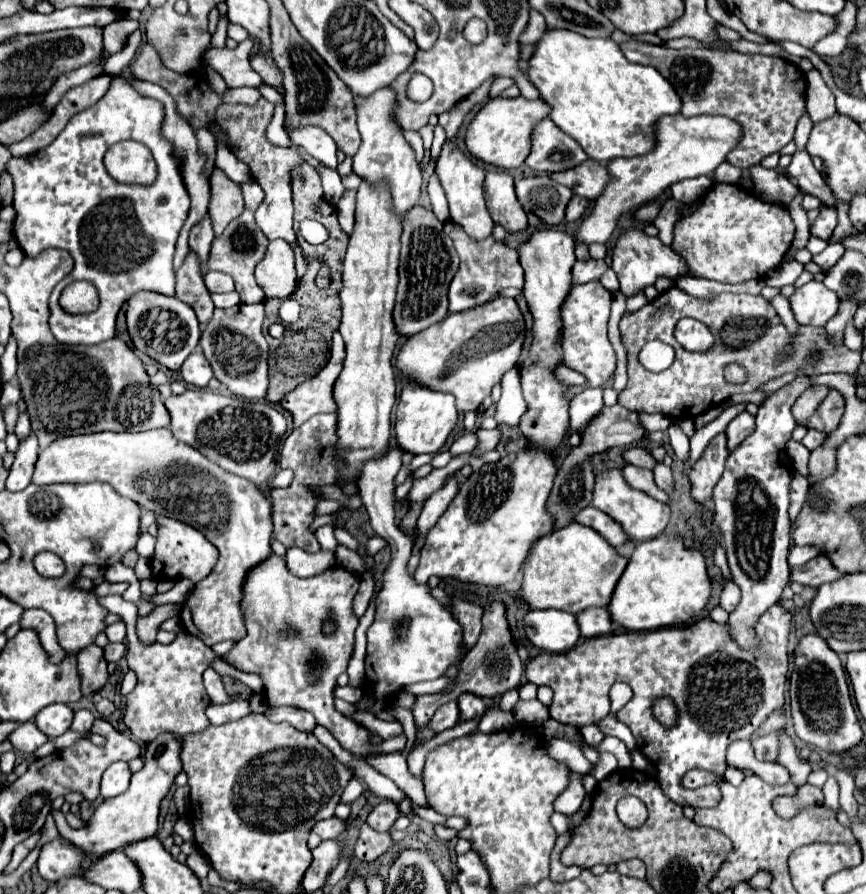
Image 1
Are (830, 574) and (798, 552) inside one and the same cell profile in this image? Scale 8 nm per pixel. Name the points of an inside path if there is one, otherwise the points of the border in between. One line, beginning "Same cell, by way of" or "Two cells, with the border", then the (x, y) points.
Two cells, with the border (790, 567), (804, 566), (809, 560), (812, 560), (814, 557), (817, 557), (820, 554)

